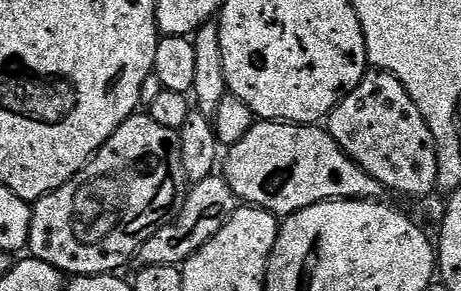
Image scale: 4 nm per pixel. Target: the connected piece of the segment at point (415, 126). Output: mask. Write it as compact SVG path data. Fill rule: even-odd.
M367 72L362 82L351 93L346 94L330 113L328 131L335 143L362 170L381 183L383 190L390 192L391 189L392 192L403 193L406 197L426 197L430 192L435 192L438 184L436 175L438 156L432 131L428 131L428 123L424 123L424 115L420 115L420 110L416 108L416 103L412 103L408 91L404 91L400 79L396 79L391 73Z

